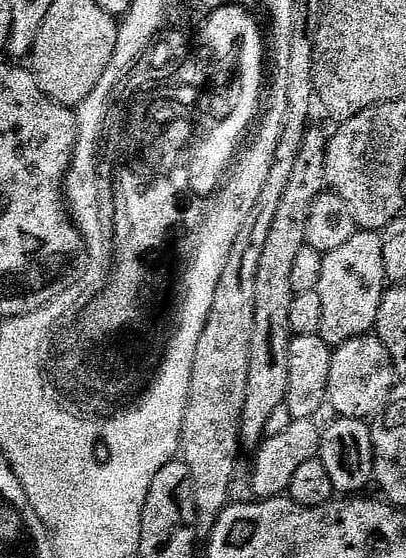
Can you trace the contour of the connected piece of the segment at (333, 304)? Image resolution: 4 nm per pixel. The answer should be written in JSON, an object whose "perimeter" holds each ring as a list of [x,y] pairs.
{"perimeter":[[[360,229],[347,244],[324,255],[324,280],[317,284],[317,333],[332,348],[353,337],[368,335],[375,327],[379,306],[387,291],[382,238],[378,231]]]}

